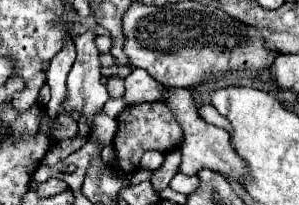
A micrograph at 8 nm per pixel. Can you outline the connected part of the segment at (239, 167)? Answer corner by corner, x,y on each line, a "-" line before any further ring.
170,88
162,96
162,100
174,110
178,122
184,128
184,142
180,144
182,162
180,162
180,168
178,168
182,174
196,174
202,168
210,168
214,172
220,172
220,174
232,178
238,184
242,184
248,178
250,170
246,168
246,162
230,146
230,134
226,130
222,130
218,126
212,126
212,124
208,124
208,122
204,122
200,118
200,114
198,114
198,110
196,110
196,106
192,102
192,94
190,94
188,88

